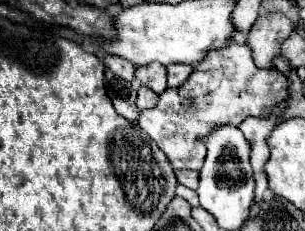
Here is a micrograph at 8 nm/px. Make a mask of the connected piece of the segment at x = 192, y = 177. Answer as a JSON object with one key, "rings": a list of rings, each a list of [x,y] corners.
{"rings":[[[179,169],[179,171],[175,171],[175,177],[177,177],[177,181],[179,181],[181,185],[185,185],[185,187],[191,187],[191,189],[197,187],[197,171]]]}

